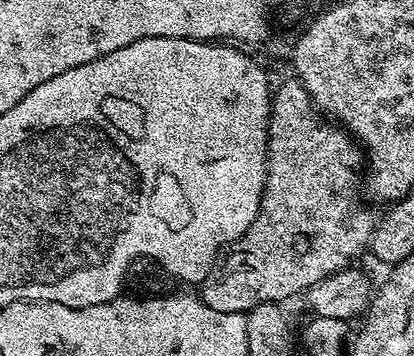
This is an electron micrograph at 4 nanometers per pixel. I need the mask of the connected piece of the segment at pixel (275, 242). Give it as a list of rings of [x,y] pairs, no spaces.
[[[290,78],[281,85],[274,87],[271,92],[271,103],[269,105],[269,141],[265,151],[265,189],[261,195],[259,214],[255,214],[255,222],[241,235],[234,244],[229,245],[227,251],[214,264],[212,272],[207,280],[201,281],[199,295],[203,303],[211,306],[211,310],[220,312],[250,312],[257,304],[268,304],[270,302],[285,302],[288,296],[304,293],[306,289],[315,286],[319,281],[335,274],[344,268],[350,267],[353,260],[362,251],[368,249],[369,240],[373,236],[373,230],[377,227],[379,220],[369,208],[357,204],[357,192],[359,196],[359,169],[363,164],[363,152],[356,140],[336,122],[326,122],[321,113],[313,107],[313,101],[309,99],[307,90],[301,85],[300,80]]]

